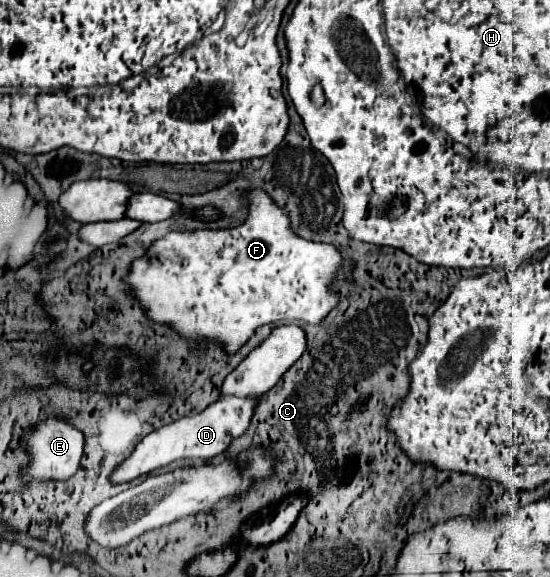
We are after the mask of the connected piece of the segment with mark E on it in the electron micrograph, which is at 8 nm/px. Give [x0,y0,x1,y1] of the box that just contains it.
[18,416,84,484]

